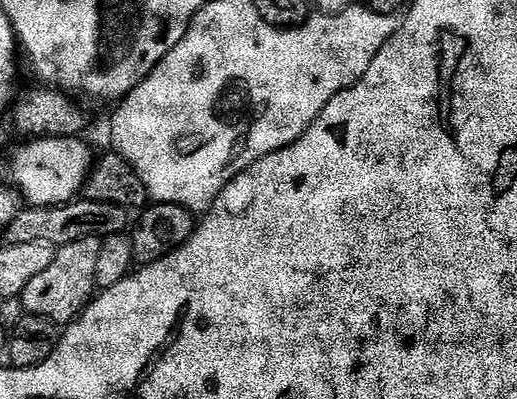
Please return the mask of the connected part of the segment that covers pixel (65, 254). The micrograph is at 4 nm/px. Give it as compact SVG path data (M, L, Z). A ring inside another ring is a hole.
M95 236L79 238L79 242L71 242L58 248L51 266L43 270L32 282L27 282L27 290L20 297L24 311L31 316L50 320L58 326L68 326L80 316L81 311L89 305L98 291L95 282L95 265L99 259L101 240Z

